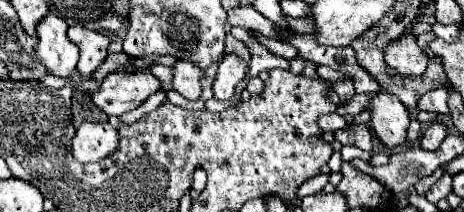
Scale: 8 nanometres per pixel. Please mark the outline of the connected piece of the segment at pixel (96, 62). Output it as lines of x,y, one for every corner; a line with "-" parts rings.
78,26
68,28
68,38
80,48
78,70
82,74
82,78
88,78
106,60
110,38
102,32
80,30

